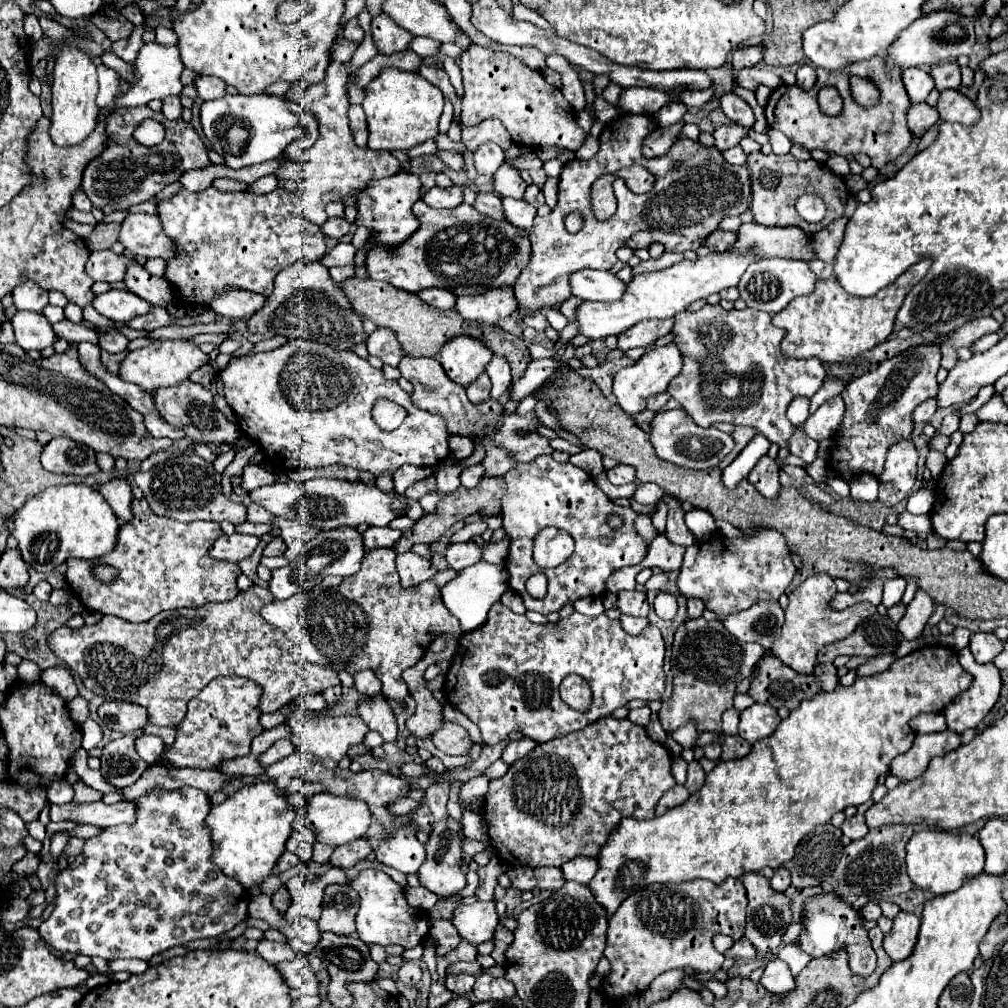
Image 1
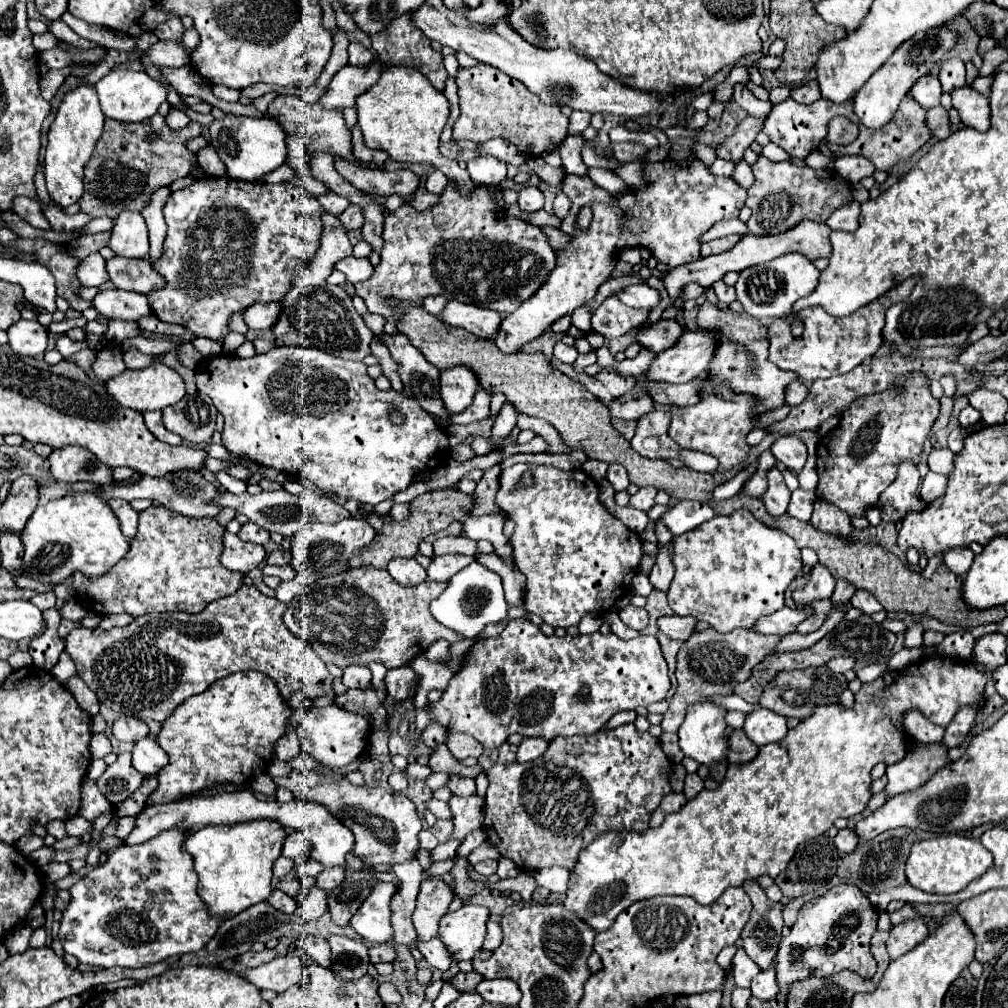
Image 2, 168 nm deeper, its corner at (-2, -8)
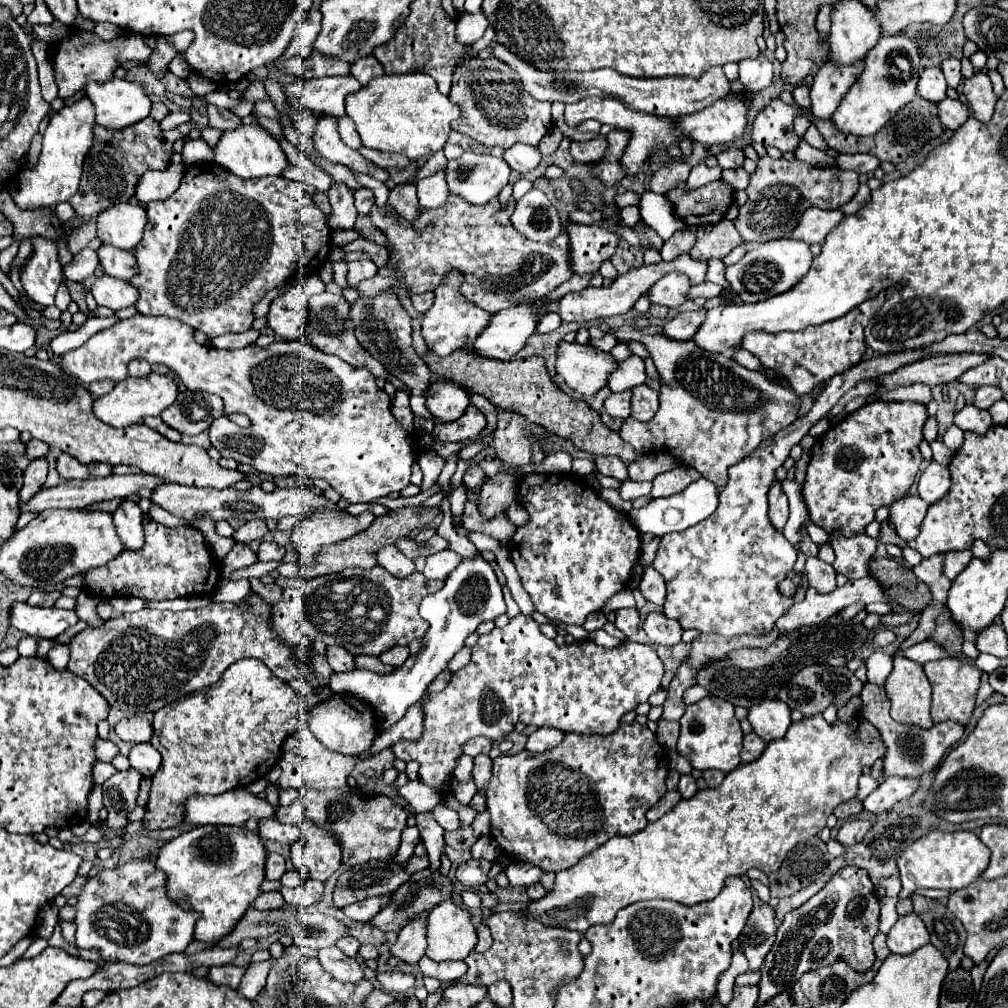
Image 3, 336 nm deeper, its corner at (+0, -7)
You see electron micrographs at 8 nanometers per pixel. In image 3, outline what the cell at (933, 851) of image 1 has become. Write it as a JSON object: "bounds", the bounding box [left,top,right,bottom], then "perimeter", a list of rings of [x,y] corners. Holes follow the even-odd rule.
{"bounds":[898,831,990,901],"perimeter":[[[930,831],[912,845],[908,845],[898,857],[898,869],[902,879],[902,891],[898,895],[898,901],[910,897],[916,889],[946,889],[946,891],[964,889],[984,873],[988,861],[990,861],[990,849],[978,839],[976,833]]]}

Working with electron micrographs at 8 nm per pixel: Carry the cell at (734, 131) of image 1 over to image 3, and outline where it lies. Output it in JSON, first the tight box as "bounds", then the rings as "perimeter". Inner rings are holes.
{"bounds":[716,147,744,169],"perimeter":[[[730,147],[730,149],[722,151],[722,153],[718,153],[716,159],[718,159],[718,165],[722,169],[738,169],[744,163],[744,153],[742,153],[740,147]]]}

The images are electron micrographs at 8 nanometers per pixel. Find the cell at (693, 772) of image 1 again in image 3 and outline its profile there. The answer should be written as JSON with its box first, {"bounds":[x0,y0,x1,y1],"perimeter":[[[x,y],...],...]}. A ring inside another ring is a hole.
{"bounds":[678,775,698,799],"perimeter":[[[682,775],[682,777],[680,777],[680,783],[678,783],[678,791],[680,791],[680,795],[682,795],[684,799],[692,797],[692,795],[698,791],[694,777],[692,777],[692,775]]]}

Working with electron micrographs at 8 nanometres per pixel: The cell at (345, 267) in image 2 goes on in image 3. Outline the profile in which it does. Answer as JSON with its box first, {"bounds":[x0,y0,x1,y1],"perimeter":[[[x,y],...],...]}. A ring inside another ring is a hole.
{"bounds":[348,259,378,289],"perimeter":[[[360,259],[360,261],[350,261],[348,263],[348,285],[356,289],[360,281],[370,279],[378,273],[378,267],[370,259]]]}

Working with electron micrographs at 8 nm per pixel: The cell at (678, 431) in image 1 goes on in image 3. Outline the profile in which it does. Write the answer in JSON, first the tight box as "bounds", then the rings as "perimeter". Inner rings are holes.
{"bounds":[632,385,658,421],"perimeter":[[[636,385],[632,389],[632,415],[640,421],[648,421],[654,417],[658,409],[658,393],[648,385]]]}

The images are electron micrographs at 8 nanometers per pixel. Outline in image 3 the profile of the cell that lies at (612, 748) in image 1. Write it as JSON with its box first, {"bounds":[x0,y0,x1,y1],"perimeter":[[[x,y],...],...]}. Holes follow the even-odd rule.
{"bounds":[486,723,668,873],"perimeter":[[[622,723],[612,737],[566,733],[564,741],[550,751],[528,753],[524,749],[516,755],[500,755],[494,759],[492,775],[486,799],[492,817],[492,837],[498,841],[502,853],[510,859],[528,861],[544,871],[558,873],[576,865],[610,837],[634,835],[648,825],[646,811],[666,793],[668,755],[646,725]]]}

